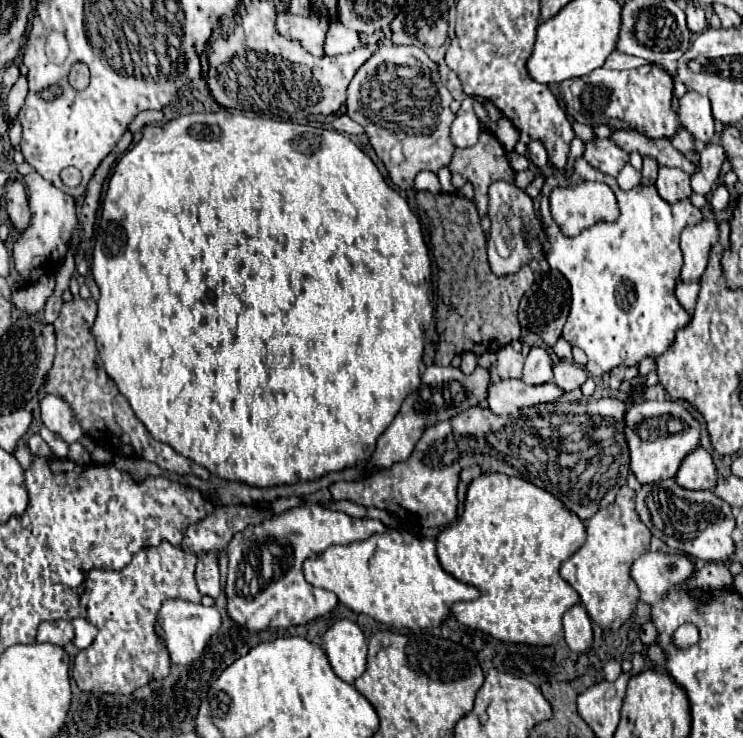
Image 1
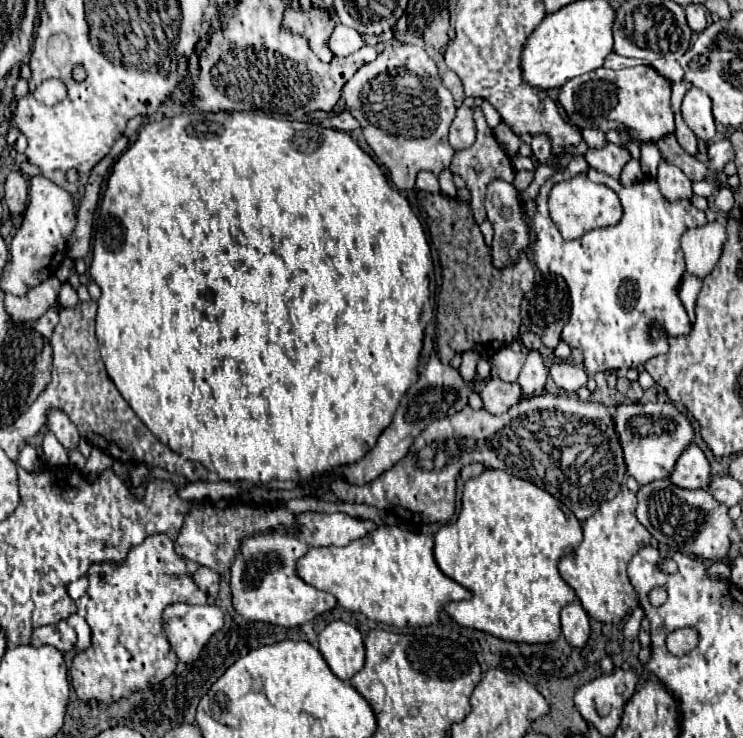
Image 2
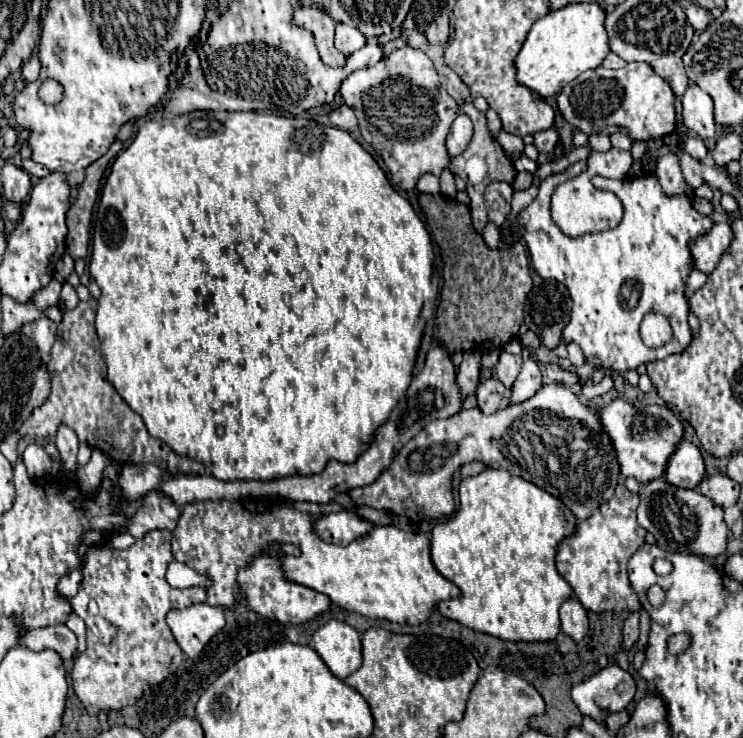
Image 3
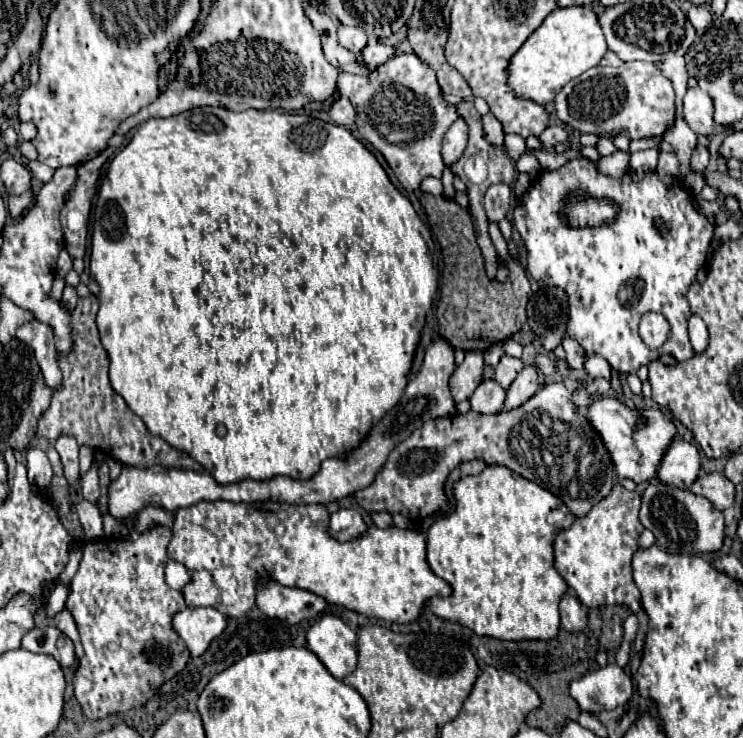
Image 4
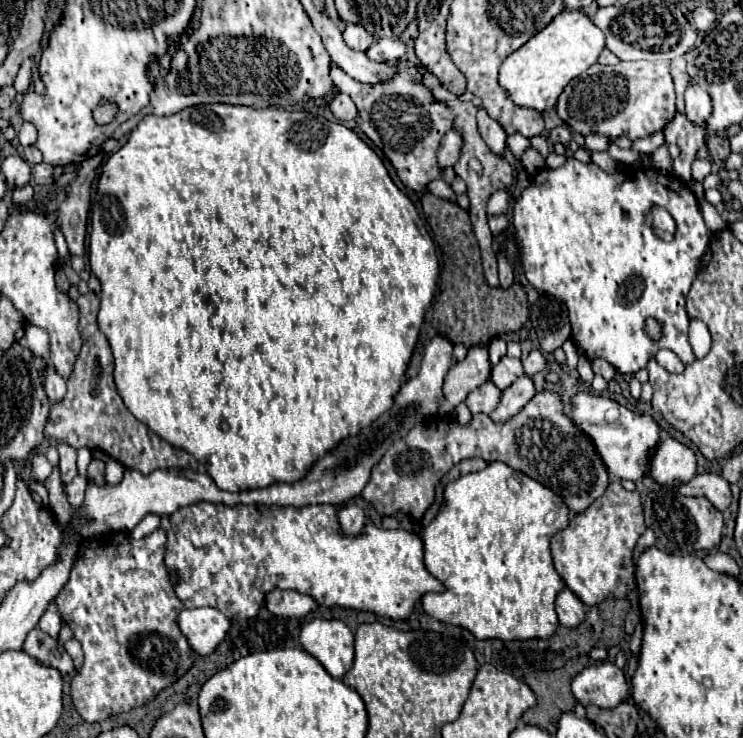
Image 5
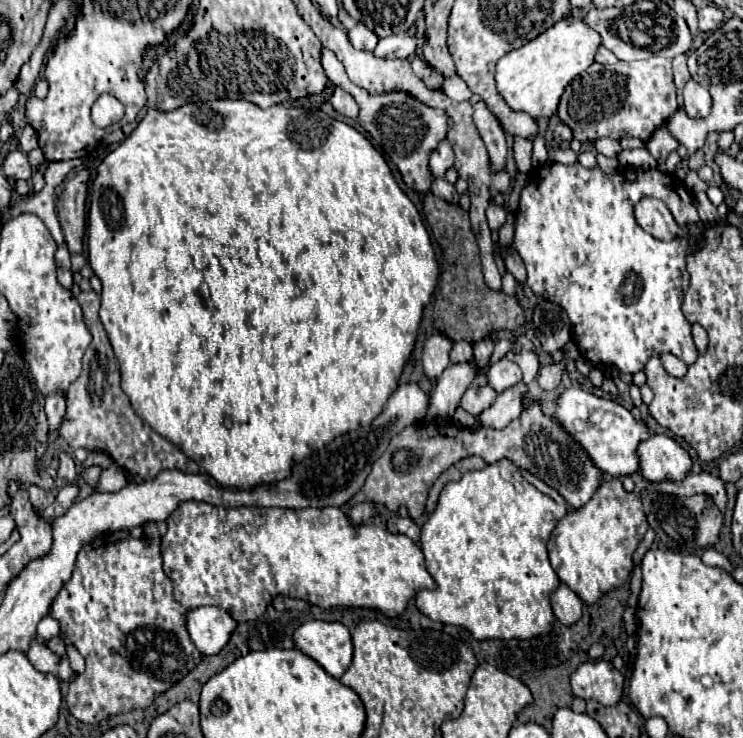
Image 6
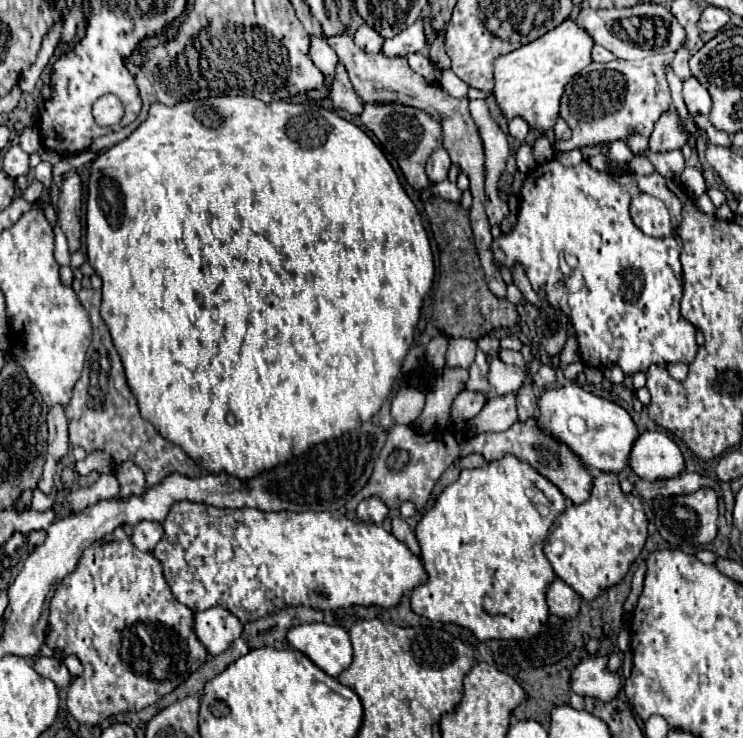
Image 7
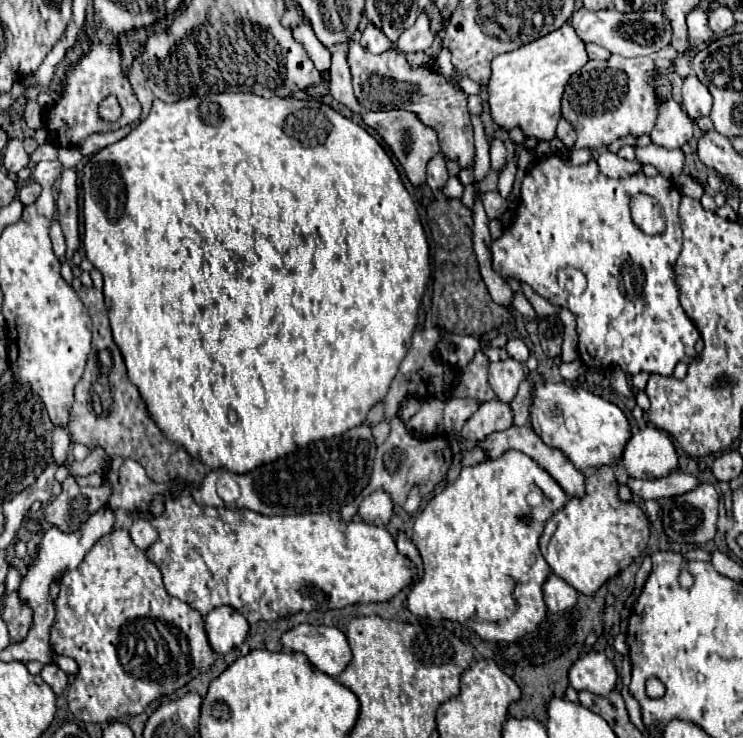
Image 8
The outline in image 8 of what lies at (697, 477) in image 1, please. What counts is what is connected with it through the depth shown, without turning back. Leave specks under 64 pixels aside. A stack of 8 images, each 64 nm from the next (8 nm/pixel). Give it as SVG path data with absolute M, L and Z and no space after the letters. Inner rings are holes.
M654 426L636 430L626 442L620 460L632 478L660 478L678 466L672 440Z

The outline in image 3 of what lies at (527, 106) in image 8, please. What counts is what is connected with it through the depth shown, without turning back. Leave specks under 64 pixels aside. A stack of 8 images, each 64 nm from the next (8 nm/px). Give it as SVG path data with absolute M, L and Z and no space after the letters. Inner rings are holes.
M570 4L560 10L550 10L548 16L532 26L520 54L516 56L516 80L540 98L550 98L560 94L560 90L582 72L598 68L608 52L604 10L598 4Z

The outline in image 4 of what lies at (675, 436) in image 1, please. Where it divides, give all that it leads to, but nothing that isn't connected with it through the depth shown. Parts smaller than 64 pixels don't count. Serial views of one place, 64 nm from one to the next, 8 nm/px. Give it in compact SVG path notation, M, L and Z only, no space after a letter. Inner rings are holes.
M592 398L586 418L590 426L600 434L616 474L620 478L630 478L636 484L646 482L656 474L660 456L664 454L664 448L668 448L670 440L676 434L674 424L666 414L662 414L662 410L658 408L650 408L644 412L630 410L616 398Z

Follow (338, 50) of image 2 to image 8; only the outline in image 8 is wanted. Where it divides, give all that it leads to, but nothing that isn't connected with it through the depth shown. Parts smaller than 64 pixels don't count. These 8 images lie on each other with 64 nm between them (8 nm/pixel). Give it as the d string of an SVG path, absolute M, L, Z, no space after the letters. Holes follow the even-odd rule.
M368 24L364 30L362 30L362 38L360 38L360 44L366 46L372 54L382 54L386 50L392 48L392 42L384 36L384 32L380 28L376 28L374 24Z

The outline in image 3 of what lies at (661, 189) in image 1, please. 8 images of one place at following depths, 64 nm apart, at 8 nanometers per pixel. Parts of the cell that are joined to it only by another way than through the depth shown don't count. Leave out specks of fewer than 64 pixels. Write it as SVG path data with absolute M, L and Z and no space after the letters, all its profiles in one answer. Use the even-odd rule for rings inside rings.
M668 152L662 158L658 158L656 176L658 176L666 194L690 194L692 192L682 178L680 162L678 162L678 156L674 152Z

